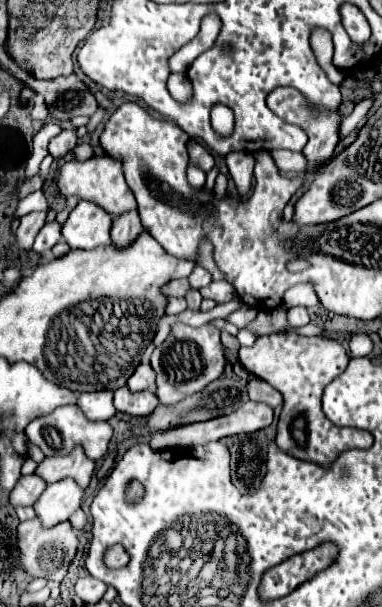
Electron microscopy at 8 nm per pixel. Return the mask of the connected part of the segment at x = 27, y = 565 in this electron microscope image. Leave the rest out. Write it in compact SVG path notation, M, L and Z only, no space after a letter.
M34 518L34 520L26 520L26 522L18 524L16 548L20 552L20 558L18 558L20 566L28 576L60 582L66 576L68 564L76 554L78 538L76 538L76 532L70 528L70 522L62 522L62 524L46 530L46 528L40 528L40 522Z

